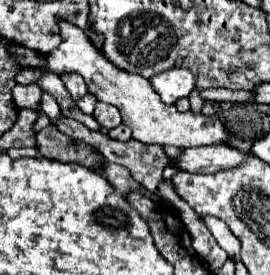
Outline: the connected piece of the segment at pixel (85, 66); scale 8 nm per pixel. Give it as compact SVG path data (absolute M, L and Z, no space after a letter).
M59 19L59 35L61 35L61 43L49 55L45 55L45 65L31 67L29 71L23 69L23 73L19 73L19 77L17 77L17 83L35 83L47 71L51 71L55 75L79 73L85 79L87 89L99 101L111 103L121 111L123 123L133 131L133 139L137 139L141 143L175 145L175 147L197 147L197 145L225 143L227 131L215 115L207 117L207 115L195 115L191 111L179 113L175 109L175 105L165 105L159 99L159 95L153 89L149 79L139 77L137 73L127 73L127 71L115 67L105 57L105 53L93 45L89 35L83 29L79 29L77 25L73 25L65 19Z

